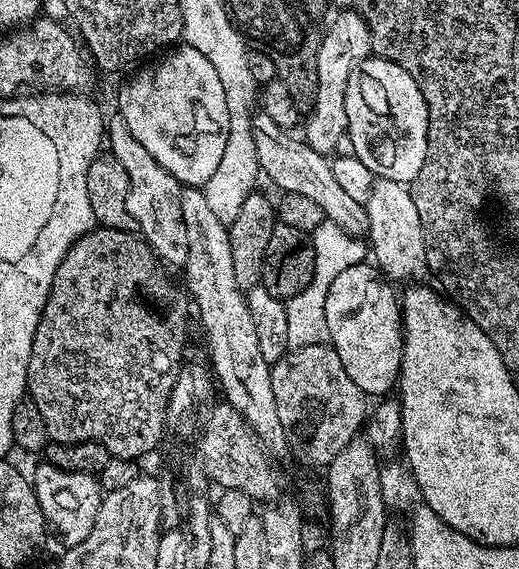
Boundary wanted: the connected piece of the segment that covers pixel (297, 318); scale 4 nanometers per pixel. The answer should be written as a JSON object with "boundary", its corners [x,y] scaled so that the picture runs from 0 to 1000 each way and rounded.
{"boundary":[[[632,385],[615,392],[615,399],[607,399],[599,422],[607,441],[607,483],[599,483],[599,497],[592,497],[592,504],[584,504],[584,511],[576,511],[576,518],[549,529],[553,596],[565,613],[622,606],[636,598],[624,540],[638,497],[669,475],[669,469],[682,469],[686,464],[701,460],[707,452],[707,431],[696,417],[680,417],[669,406],[661,406],[661,399],[653,399],[653,392]]]}

